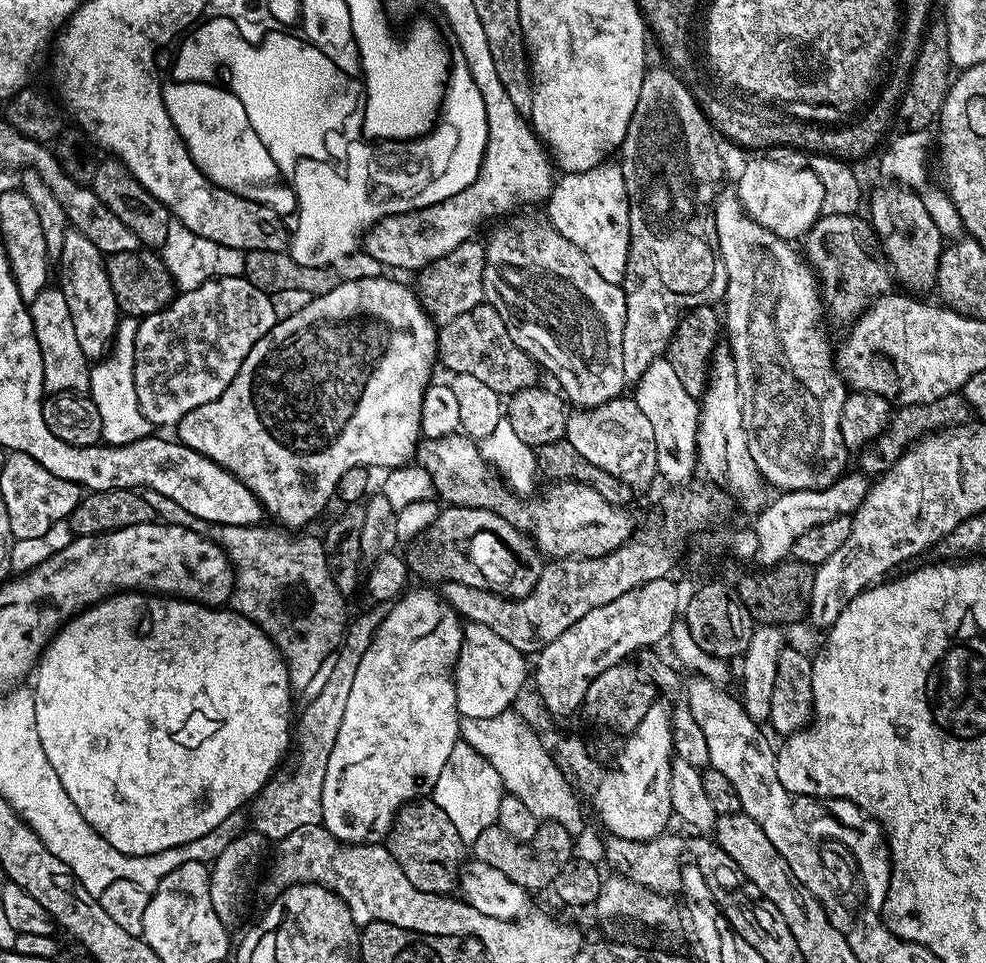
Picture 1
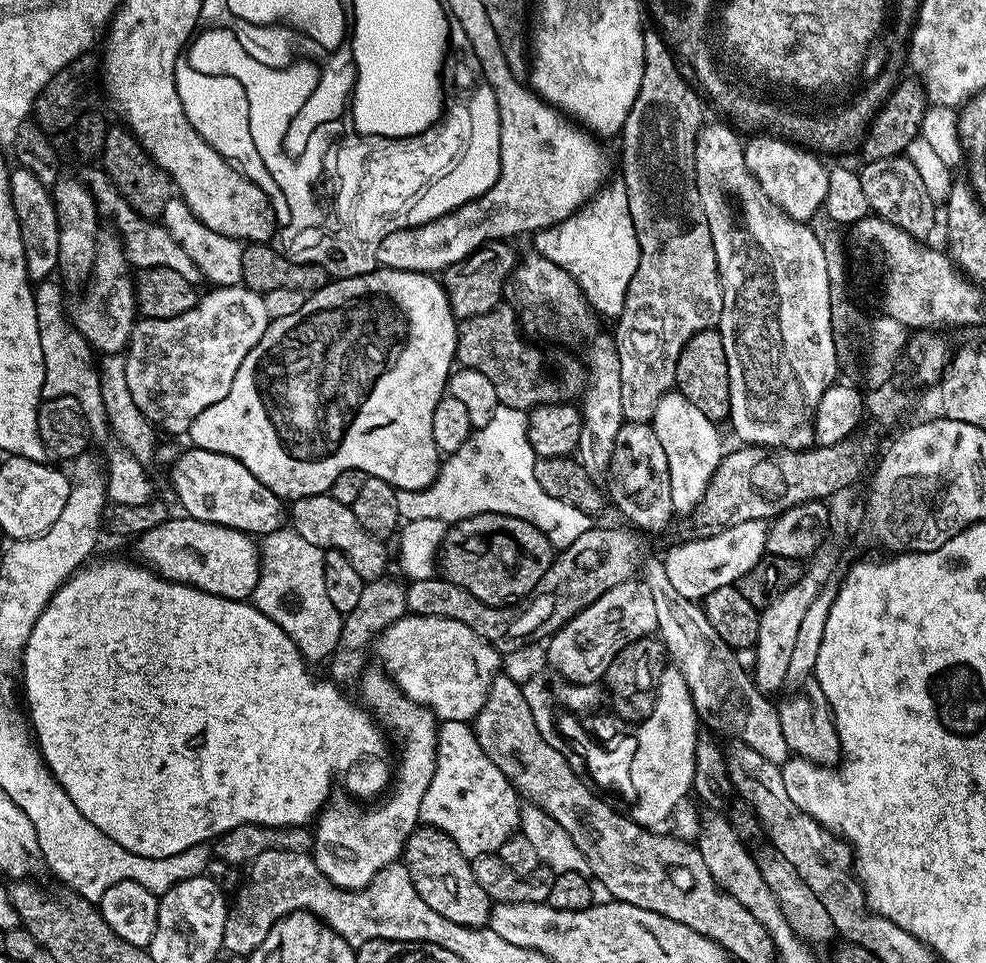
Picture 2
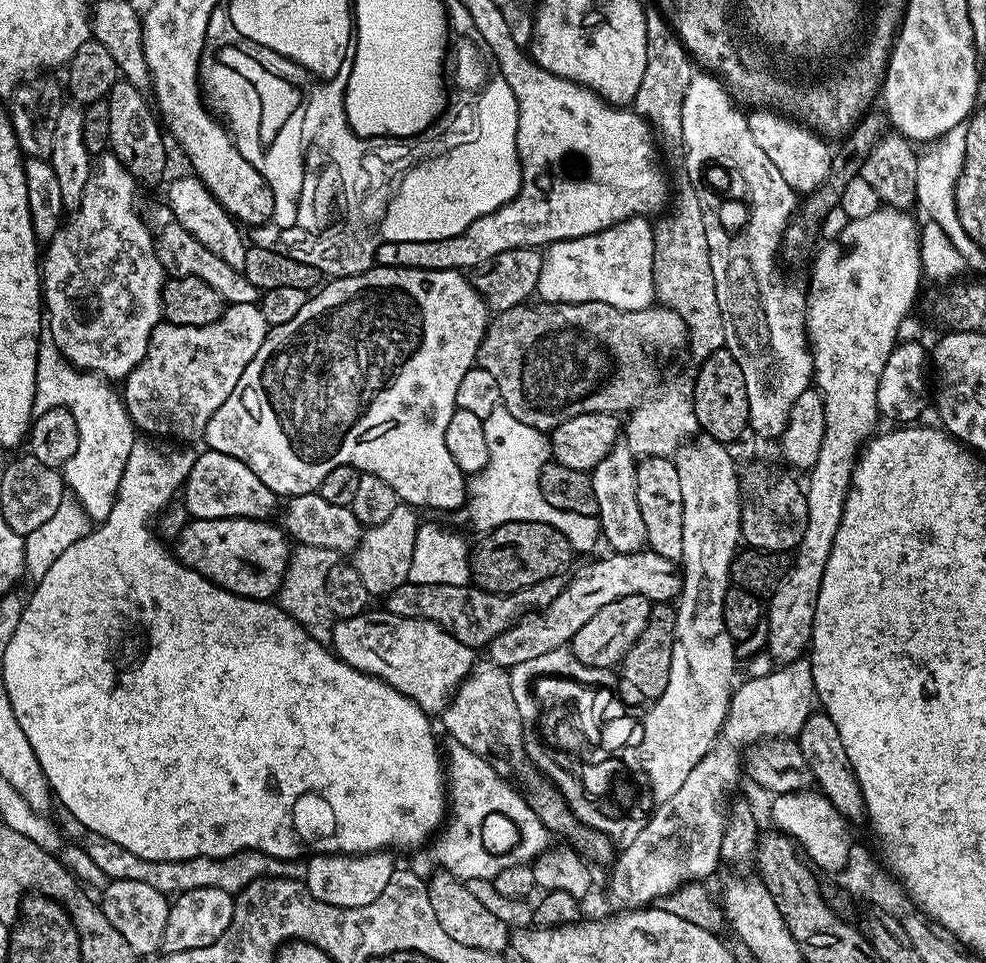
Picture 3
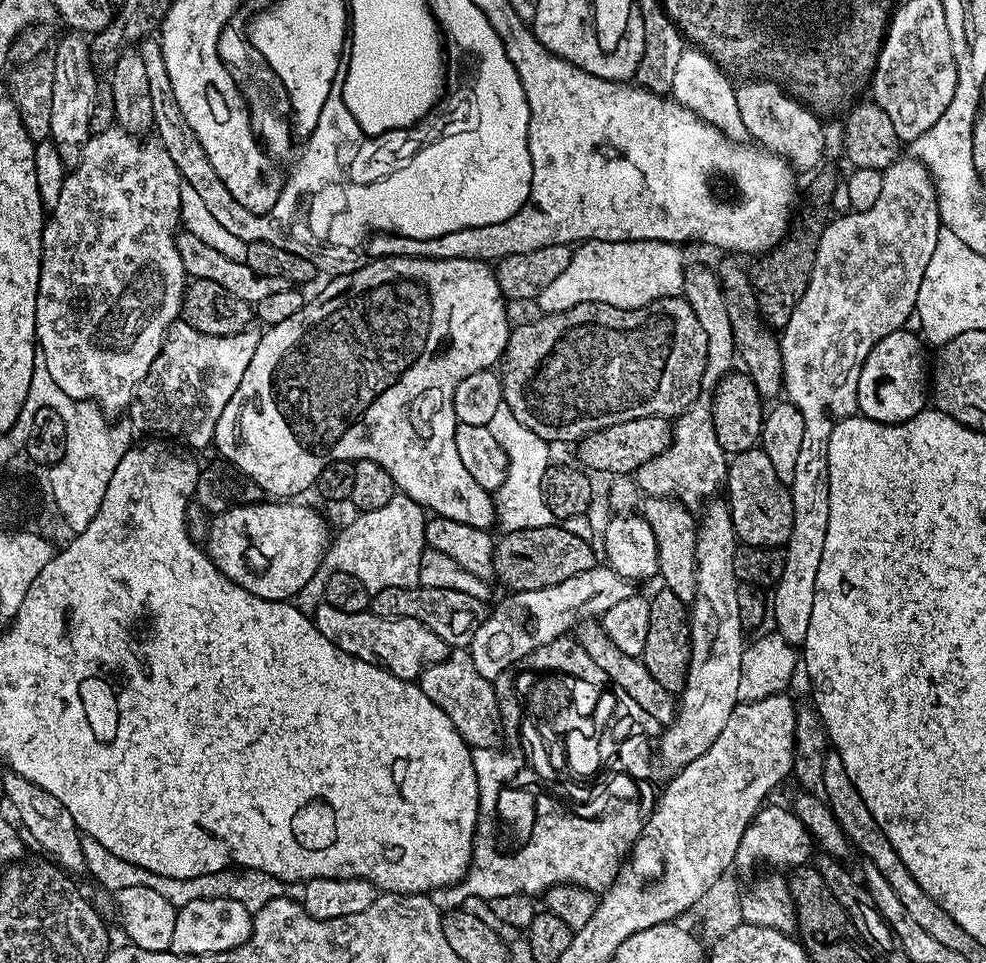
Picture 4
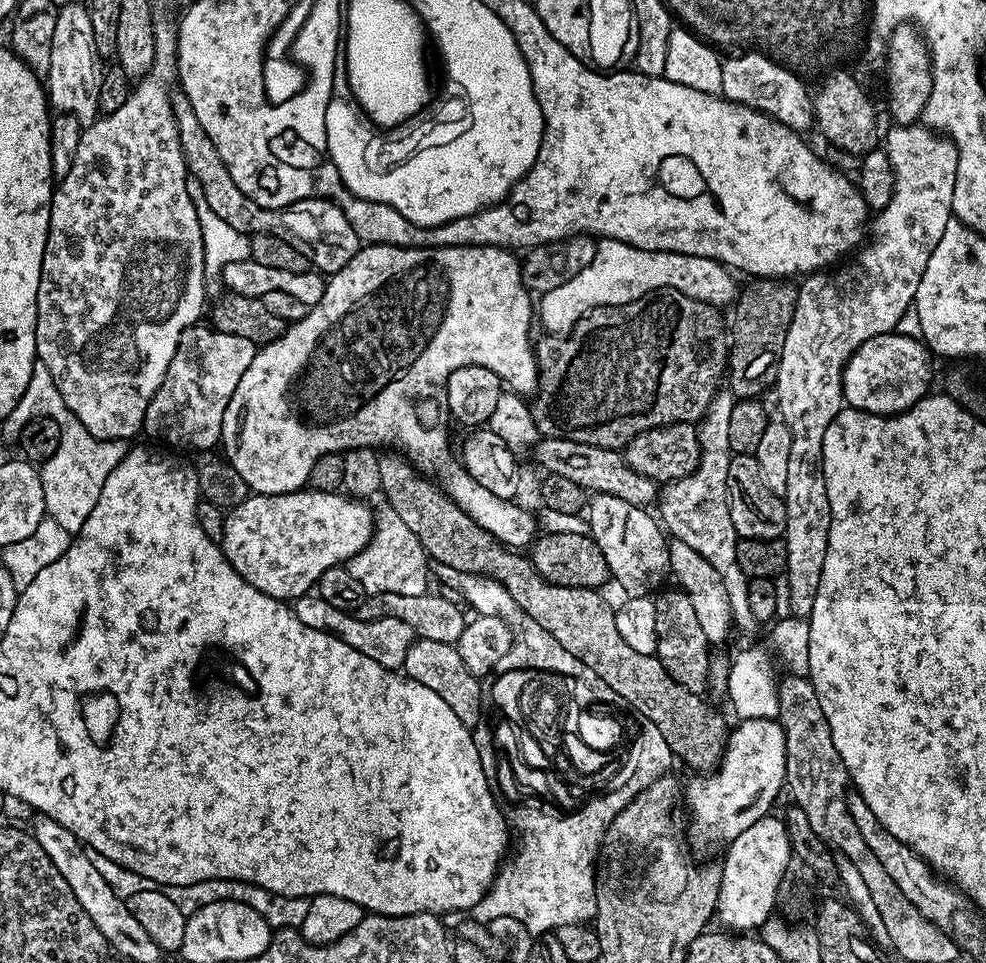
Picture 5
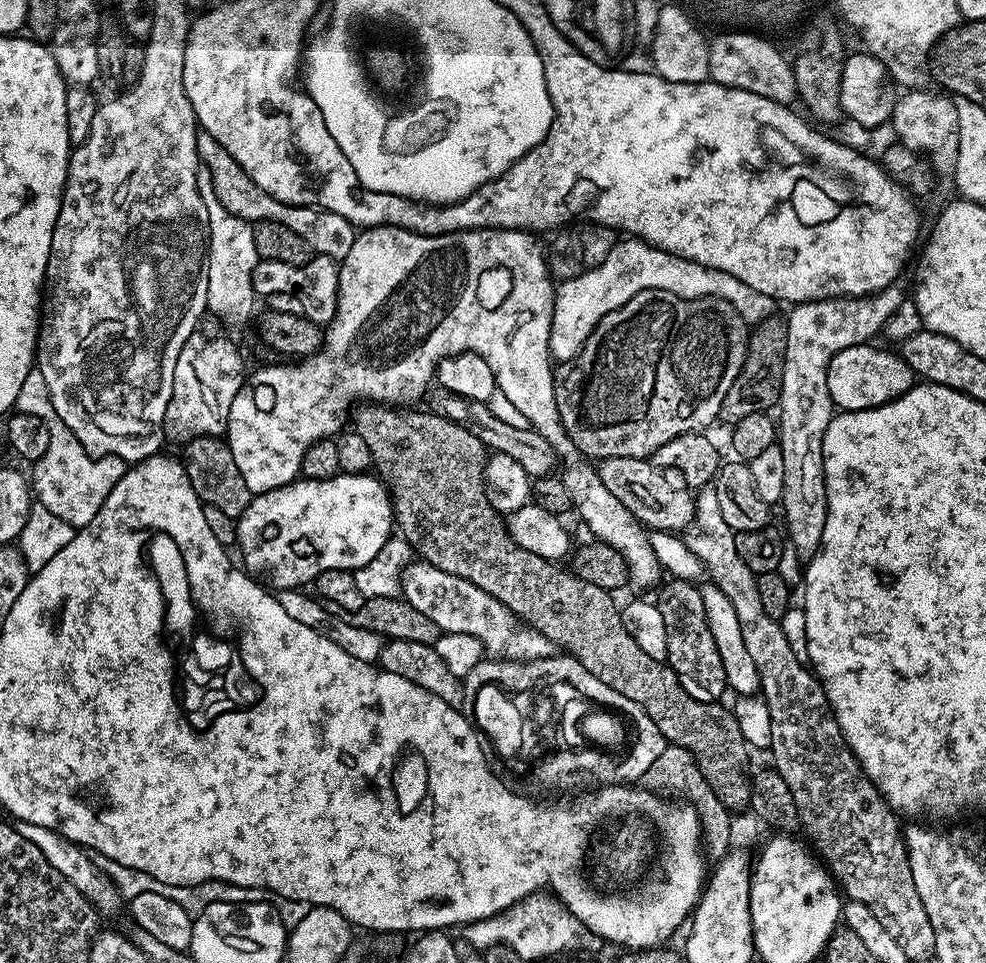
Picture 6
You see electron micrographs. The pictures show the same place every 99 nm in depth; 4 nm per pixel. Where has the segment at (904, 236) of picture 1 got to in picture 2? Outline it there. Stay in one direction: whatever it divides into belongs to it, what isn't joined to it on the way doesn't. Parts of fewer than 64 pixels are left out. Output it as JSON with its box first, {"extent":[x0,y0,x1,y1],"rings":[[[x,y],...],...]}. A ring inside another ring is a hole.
{"extent":[858,155,938,240],"rings":[[[903,155],[892,159],[867,161],[862,167],[864,168],[860,168],[858,173],[871,211],[891,225],[898,226],[911,237],[919,240],[929,239],[928,236],[936,226],[938,204],[927,193],[918,168],[908,157]]]}

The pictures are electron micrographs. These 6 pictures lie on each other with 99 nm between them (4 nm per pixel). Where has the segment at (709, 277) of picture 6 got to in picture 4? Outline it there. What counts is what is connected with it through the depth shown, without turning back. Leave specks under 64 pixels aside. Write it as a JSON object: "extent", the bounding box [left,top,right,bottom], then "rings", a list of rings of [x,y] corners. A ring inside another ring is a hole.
{"extent":[534,240,686,313],"rings":[[[585,240],[573,251],[570,258],[570,266],[566,266],[566,270],[562,270],[562,274],[558,274],[558,278],[554,278],[554,282],[550,282],[550,286],[546,286],[546,290],[542,290],[542,294],[536,297],[534,304],[541,309],[541,313],[549,312],[565,312],[574,306],[578,306],[582,302],[602,302],[610,306],[618,306],[619,308],[637,308],[638,306],[646,306],[650,302],[654,302],[658,298],[666,298],[667,296],[679,296],[684,290],[684,277],[686,275],[686,267],[684,268],[684,256],[681,245],[667,244],[666,242],[654,242],[653,240],[623,240],[622,242],[606,242],[605,240]]]}

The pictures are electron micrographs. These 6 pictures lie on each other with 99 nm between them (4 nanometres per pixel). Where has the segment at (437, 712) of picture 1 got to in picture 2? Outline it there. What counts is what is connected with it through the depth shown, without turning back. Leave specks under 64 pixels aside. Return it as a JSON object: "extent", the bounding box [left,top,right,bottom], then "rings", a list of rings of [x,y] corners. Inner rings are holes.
{"extent":[314,671,439,892],"rings":[[[367,671],[361,677],[360,700],[381,729],[389,737],[394,736],[400,744],[400,762],[396,764],[390,791],[379,802],[369,803],[372,805],[365,812],[356,812],[353,816],[350,801],[333,799],[314,824],[314,859],[318,870],[333,886],[343,888],[345,892],[360,891],[382,869],[403,857],[410,834],[421,823],[422,798],[426,798],[426,790],[430,790],[430,778],[434,778],[437,758],[439,727],[436,717],[428,708],[405,698],[404,693],[383,671],[375,671]]]}

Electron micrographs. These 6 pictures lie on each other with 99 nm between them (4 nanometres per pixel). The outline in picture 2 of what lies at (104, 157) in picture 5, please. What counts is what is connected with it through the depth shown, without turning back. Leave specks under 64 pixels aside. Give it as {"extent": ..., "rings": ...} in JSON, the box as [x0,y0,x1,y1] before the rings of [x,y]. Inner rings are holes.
{"extent":[70,235,138,353],"rings":[[[101,235],[97,239],[90,283],[83,289],[85,292],[81,294],[80,300],[74,301],[73,304],[71,301],[70,304],[72,324],[89,348],[97,353],[123,353],[127,349],[128,341],[132,339],[132,328],[138,319],[136,290],[130,275],[128,257],[124,254],[119,235],[111,235]]]}

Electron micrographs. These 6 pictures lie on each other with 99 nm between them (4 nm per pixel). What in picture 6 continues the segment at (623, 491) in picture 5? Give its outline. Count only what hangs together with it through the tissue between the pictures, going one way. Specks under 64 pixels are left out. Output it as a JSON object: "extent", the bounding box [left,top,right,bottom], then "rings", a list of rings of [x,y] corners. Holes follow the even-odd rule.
{"extent":[426,386,696,534],"rings":[[[436,386],[427,393],[426,408],[427,411],[438,414],[450,422],[468,427],[484,443],[485,448],[493,453],[501,452],[514,458],[514,462],[518,462],[518,466],[522,466],[522,470],[526,470],[528,476],[539,478],[553,475],[555,468],[552,467],[558,463],[554,446],[550,446],[550,442],[546,442],[546,438],[542,434],[538,434],[533,427],[518,429],[510,426],[509,423],[502,422],[501,419],[494,416],[485,401],[467,400],[450,390]],[[608,458],[599,463],[597,472],[606,490],[651,531],[676,534],[693,525],[696,517],[695,495],[681,471],[663,471],[649,459]]]}

